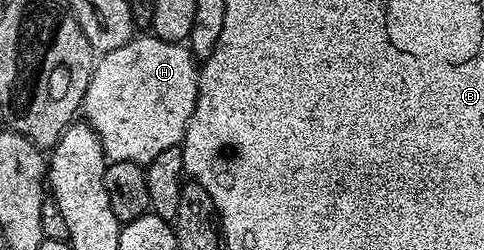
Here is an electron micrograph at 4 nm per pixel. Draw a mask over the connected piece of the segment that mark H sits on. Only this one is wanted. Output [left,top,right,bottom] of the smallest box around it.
[82,36,200,164]

